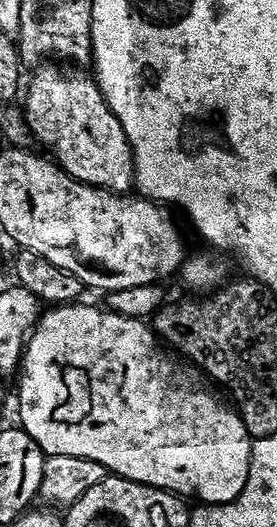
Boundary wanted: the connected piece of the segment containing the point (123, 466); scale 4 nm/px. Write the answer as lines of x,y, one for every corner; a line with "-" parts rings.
71,303
47,308
39,316
33,329
30,330
26,338
26,348
22,351
22,360
20,362
22,378
18,381
17,424
41,447
43,454
80,455
80,459
96,459
96,463
100,463
115,477
126,477
129,481
135,481
141,485
151,485
157,489
166,489
169,493
173,493
183,499
195,497
195,502
205,503
209,506
223,505
229,501
234,501
236,495
240,495
240,491
244,491
244,483
248,479
248,471
250,470
252,438
249,431
246,430
242,416
231,408
229,404
226,406
209,389
211,386
198,366
191,365
189,361
181,356
163,348
153,328
143,318
120,315
114,312
113,309
103,307
101,304
99,304
100,306
82,304

